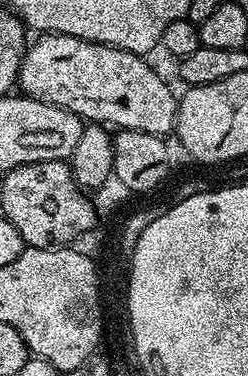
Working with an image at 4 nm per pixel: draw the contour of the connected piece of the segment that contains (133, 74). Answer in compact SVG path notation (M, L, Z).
M51 32L49 34L42 34L37 37L38 41L31 43L26 49L26 55L22 57L22 65L18 67L18 82L17 87L20 89L21 95L30 96L34 100L39 100L45 104L55 104L61 108L66 108L70 112L75 112L77 116L82 117L83 121L93 122L103 126L111 126L115 124L115 129L118 130L140 130L147 132L153 136L161 136L163 138L169 137L176 128L176 115L178 112L178 100L176 99L176 92L169 88L148 65L145 64L143 57L137 52L125 52L123 48L113 48L111 44L97 44L91 40L81 40L75 36L68 34L60 34L59 32Z

